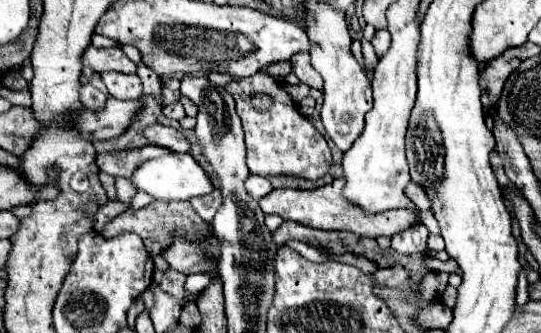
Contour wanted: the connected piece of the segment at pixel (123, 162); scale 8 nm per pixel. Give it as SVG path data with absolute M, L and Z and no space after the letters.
M146 145L140 149L98 153L96 165L100 167L100 171L110 173L114 177L130 177L138 165L142 165L144 161L148 161L152 157L156 157L156 145Z

